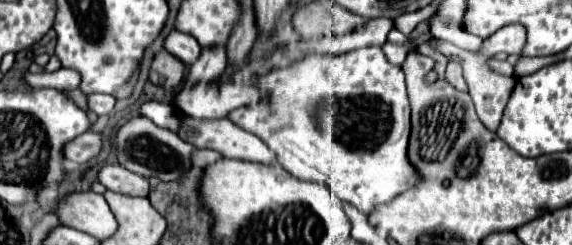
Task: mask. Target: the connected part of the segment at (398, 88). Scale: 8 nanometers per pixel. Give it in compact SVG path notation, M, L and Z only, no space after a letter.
M365 47L365 49L341 53L341 55L319 55L319 53L313 53L313 55L307 55L305 59L301 59L301 61L291 63L289 67L279 67L279 69L271 69L265 75L255 75L253 77L253 85L261 91L261 95L263 95L261 101L259 103L251 103L247 107L237 107L227 117L233 123L237 123L239 127L243 127L243 129L255 133L259 139L263 139L265 145L275 153L275 163L281 165L287 173L291 173L297 179L317 181L321 185L327 185L331 189L331 193L337 198L339 197L343 211L345 211L345 204L353 203L359 211L369 215L369 211L373 211L373 207L377 203L385 203L385 201L393 199L393 195L399 195L401 191L407 191L409 187L413 187L413 183L417 183L417 171L413 171L413 167L409 167L409 159L407 159L409 115L411 115L411 111L409 111L409 99L407 99L407 89L405 89L405 75L403 75L401 67L391 65L387 61L387 57L381 51L381 47Z

